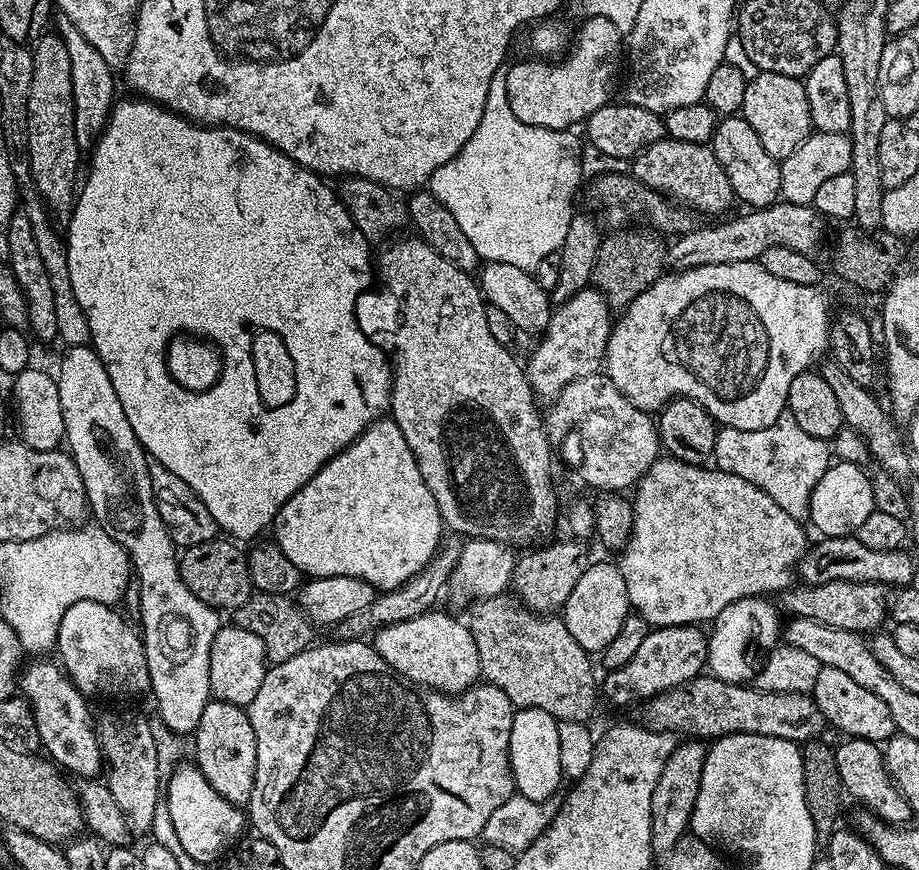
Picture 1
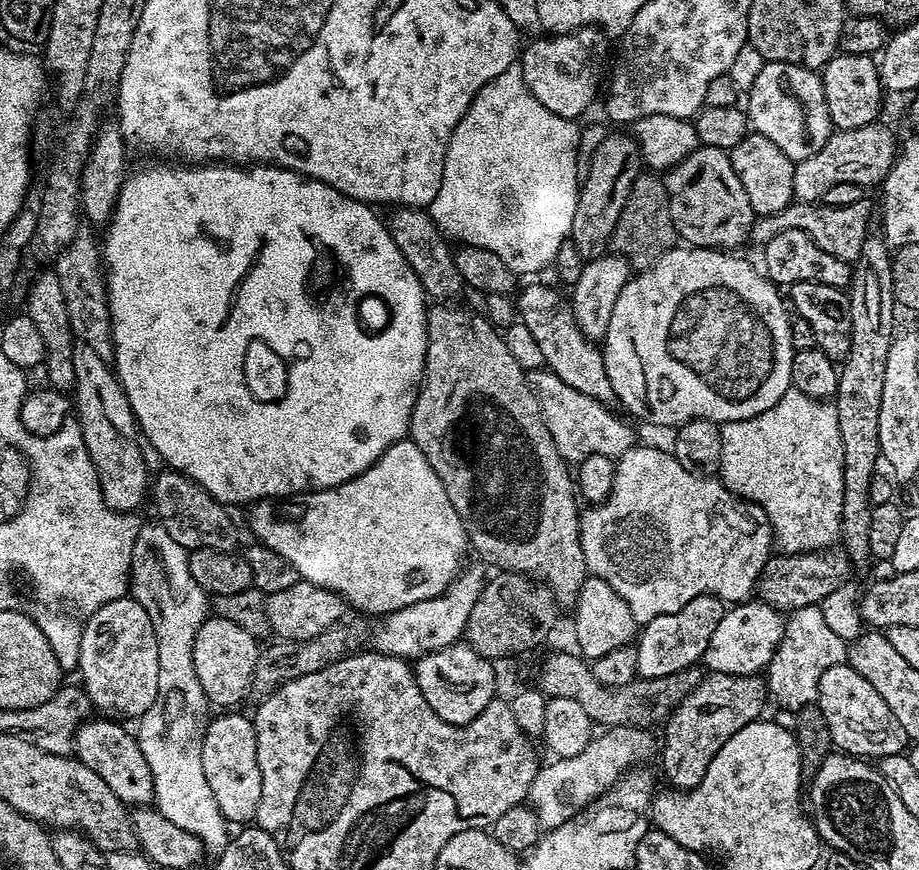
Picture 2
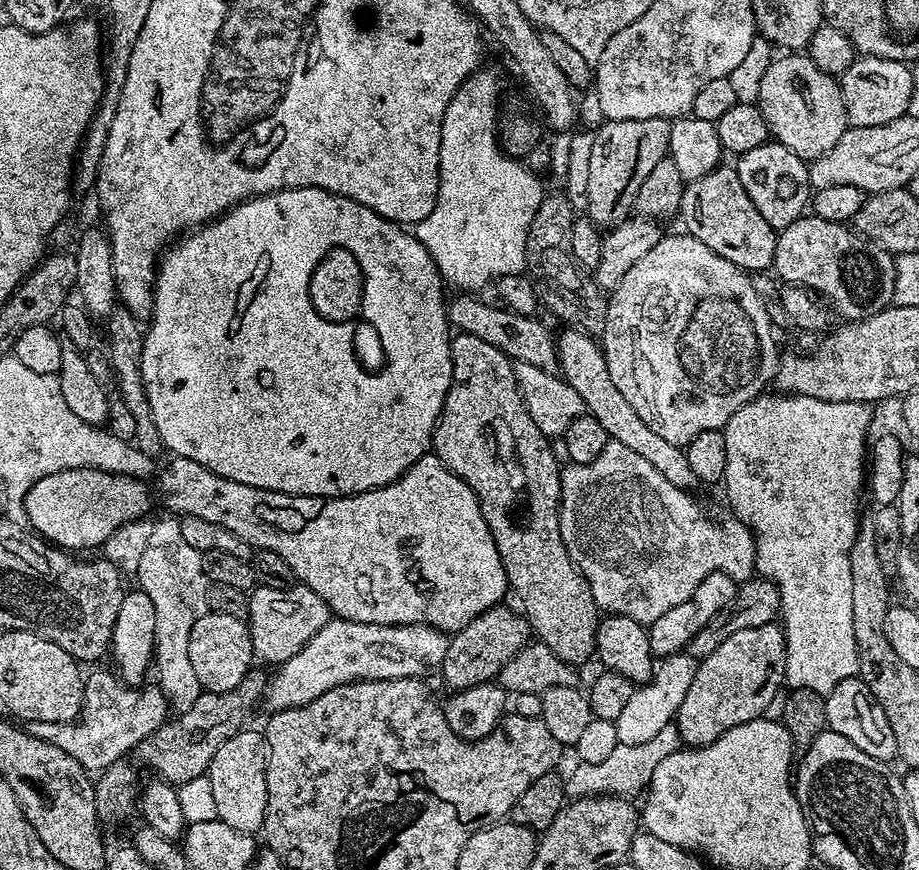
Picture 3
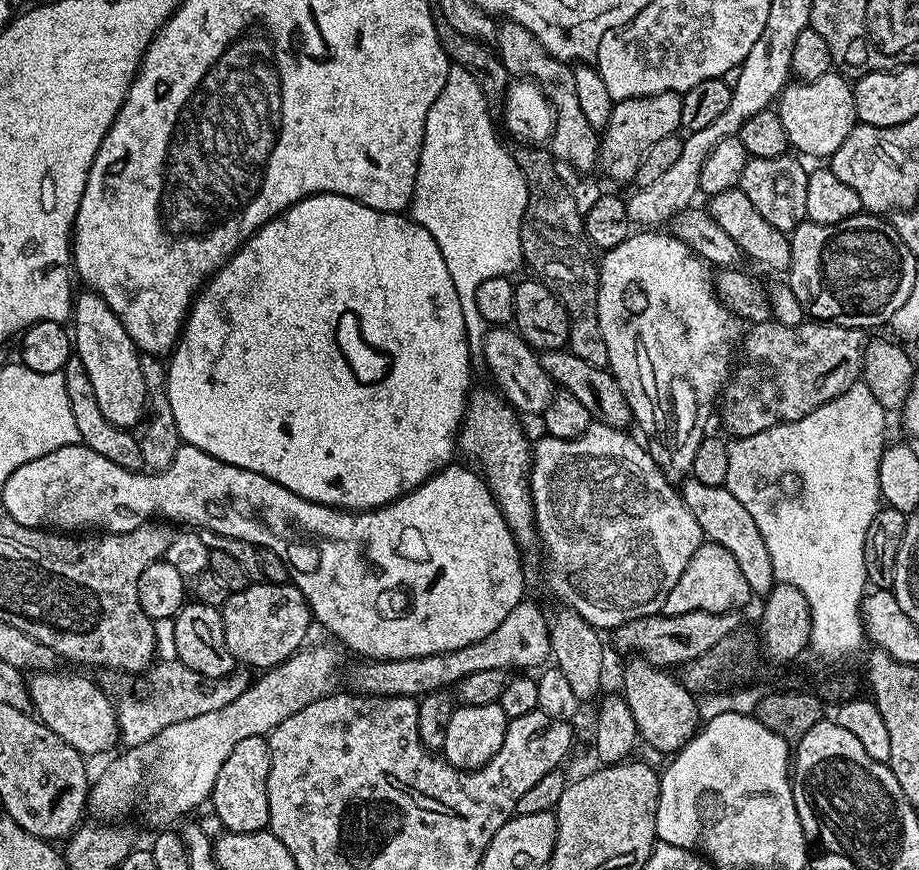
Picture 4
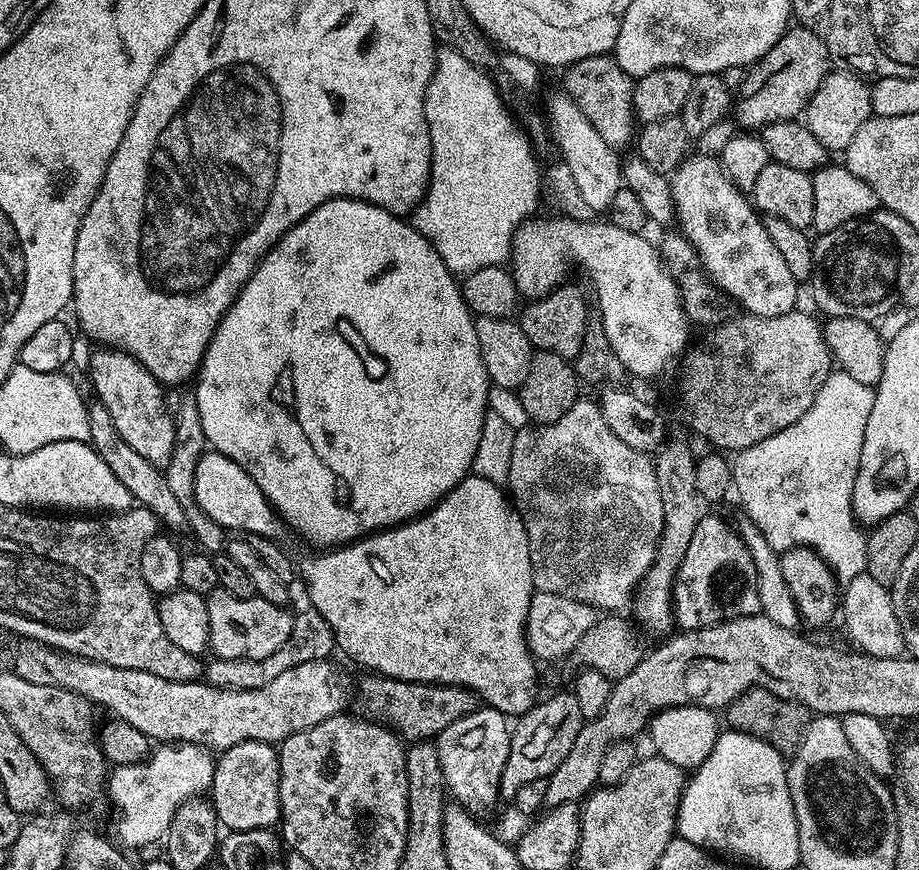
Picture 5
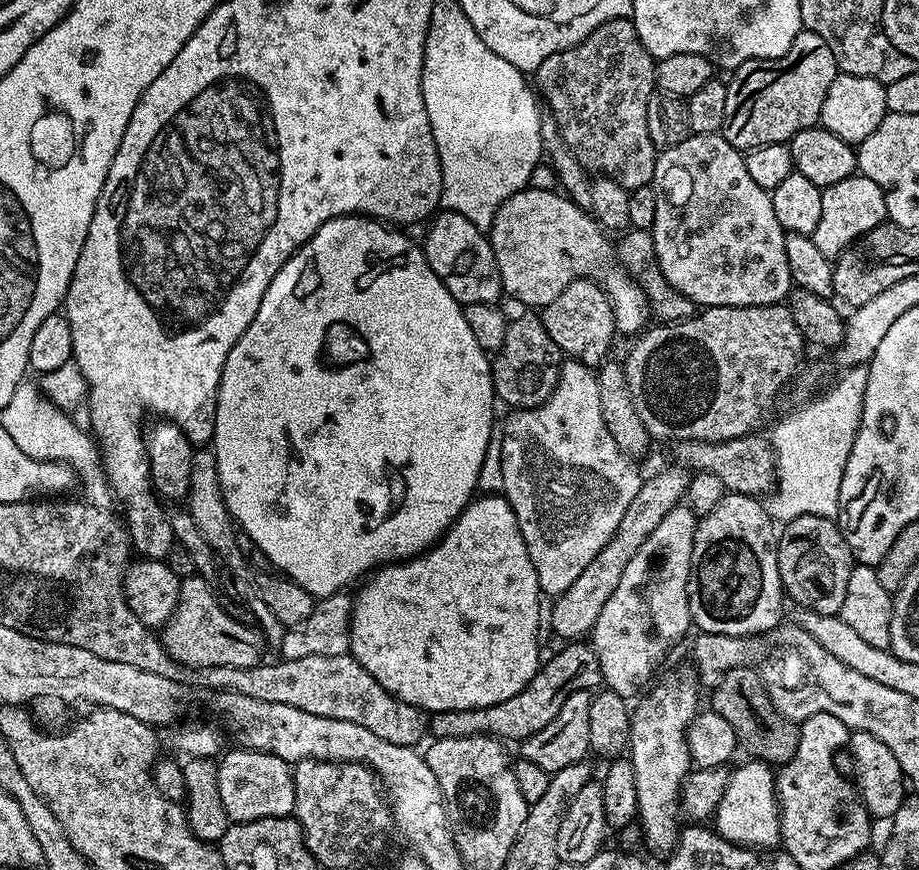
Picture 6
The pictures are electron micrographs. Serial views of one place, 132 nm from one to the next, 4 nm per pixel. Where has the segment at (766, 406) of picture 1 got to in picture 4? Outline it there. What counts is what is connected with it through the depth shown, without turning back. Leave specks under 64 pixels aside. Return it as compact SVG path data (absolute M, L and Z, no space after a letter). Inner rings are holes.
M640 230L635 234L629 234L625 240L618 242L618 246L607 249L599 257L598 267L600 269L598 322L602 326L602 338L606 338L608 368L613 378L618 382L622 394L626 394L626 402L628 403L628 409L632 412L633 421L637 425L640 423L641 430L648 435L648 453L652 455L656 465L664 471L664 477L667 480L673 482L683 481L691 473L694 453L698 450L698 442L702 442L706 435L704 427L707 426L708 419L711 416L713 419L714 409L718 404L718 397L723 393L724 385L728 383L728 377L733 371L734 363L732 364L732 355L735 352L737 355L738 349L742 344L742 321L717 296L714 287L714 276L710 271L709 265L701 260L690 246L686 246L676 236L669 234L667 231Z

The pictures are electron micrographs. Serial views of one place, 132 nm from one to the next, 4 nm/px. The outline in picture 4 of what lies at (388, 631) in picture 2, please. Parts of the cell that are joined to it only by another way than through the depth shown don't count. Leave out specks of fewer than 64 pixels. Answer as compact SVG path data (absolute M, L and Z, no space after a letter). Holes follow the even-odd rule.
M332 644L301 648L290 659L259 675L262 677L249 683L246 691L238 694L228 706L222 706L222 710L210 710L210 714L198 714L198 718L166 726L166 730L145 744L121 751L121 756L110 761L101 770L100 777L91 781L88 808L105 821L115 821L115 816L124 816L131 810L144 788L150 823L168 826L171 820L184 818L179 816L194 811L203 800L205 803L211 797L222 762L230 758L230 750L234 750L242 738L267 737L273 728L286 722L290 714L298 714L298 710L329 695L337 687L340 652L335 648L337 645Z

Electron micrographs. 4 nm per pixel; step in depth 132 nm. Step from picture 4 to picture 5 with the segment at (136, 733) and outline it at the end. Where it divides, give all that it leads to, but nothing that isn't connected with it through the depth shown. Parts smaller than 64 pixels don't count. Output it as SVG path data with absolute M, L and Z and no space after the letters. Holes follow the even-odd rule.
M305 607L305 612L296 612L292 618L290 638L274 650L264 660L235 660L234 658L212 658L203 665L202 676L207 683L215 688L233 688L234 690L258 690L267 686L273 678L279 678L286 670L294 670L302 662L314 662L315 660L327 660L336 648L336 639L322 614L318 614L315 608Z

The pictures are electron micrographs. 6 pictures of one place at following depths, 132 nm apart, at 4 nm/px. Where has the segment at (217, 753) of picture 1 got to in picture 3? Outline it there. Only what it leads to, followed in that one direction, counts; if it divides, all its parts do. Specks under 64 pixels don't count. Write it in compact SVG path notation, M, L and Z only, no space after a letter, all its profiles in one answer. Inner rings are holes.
M259 731L235 732L222 746L210 762L206 782L212 791L212 801L216 807L216 819L226 822L239 832L259 833L264 827L268 795L266 794L266 762L268 745Z

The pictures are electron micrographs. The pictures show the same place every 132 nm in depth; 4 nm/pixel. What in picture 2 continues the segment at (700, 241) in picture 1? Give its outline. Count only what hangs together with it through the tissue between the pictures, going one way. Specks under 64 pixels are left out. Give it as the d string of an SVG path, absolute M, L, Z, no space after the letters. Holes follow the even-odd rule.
M867 199L850 202L850 206L830 206L823 202L814 204L792 203L786 210L778 210L778 214L759 217L752 225L751 243L762 246L775 238L782 230L802 230L802 234L810 234L826 254L839 260L855 262L860 257L862 242L870 235L868 223L872 220L872 208Z

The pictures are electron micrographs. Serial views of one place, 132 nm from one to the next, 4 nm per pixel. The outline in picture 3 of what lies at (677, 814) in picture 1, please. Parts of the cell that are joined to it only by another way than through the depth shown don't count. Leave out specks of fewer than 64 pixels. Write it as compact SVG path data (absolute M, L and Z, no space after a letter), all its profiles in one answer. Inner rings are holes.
M773 622L730 634L714 654L703 657L697 673L674 719L680 739L688 748L701 748L734 726L761 719L781 695L786 681L786 638L784 629Z

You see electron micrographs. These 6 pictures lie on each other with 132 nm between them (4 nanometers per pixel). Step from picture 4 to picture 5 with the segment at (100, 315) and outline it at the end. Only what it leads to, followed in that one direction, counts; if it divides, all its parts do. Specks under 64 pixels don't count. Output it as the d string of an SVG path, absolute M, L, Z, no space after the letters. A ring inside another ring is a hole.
M100 346L95 350L97 352L88 364L92 388L96 391L95 399L106 406L118 434L122 434L122 439L133 450L142 454L142 458L146 458L146 462L150 462L155 468L167 468L170 454L174 454L176 421L172 418L170 404L164 401L165 389L160 381L153 378L150 370L142 367L129 352L107 346Z

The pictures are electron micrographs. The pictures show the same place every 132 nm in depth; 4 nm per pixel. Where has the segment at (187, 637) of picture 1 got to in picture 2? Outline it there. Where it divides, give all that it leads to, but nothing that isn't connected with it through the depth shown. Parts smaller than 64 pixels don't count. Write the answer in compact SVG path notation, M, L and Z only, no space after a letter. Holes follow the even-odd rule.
M77 354L70 392L74 397L74 420L80 425L86 450L90 450L102 498L116 512L135 513L136 507L143 500L145 503L149 495L150 472L148 476L148 464L144 461L145 449L138 435L136 415L132 413L113 365L91 354Z

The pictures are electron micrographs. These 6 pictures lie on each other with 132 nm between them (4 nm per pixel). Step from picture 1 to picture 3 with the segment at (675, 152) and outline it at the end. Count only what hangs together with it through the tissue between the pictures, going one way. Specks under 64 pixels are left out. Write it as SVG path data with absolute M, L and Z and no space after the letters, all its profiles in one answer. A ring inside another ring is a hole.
M721 166L710 170L708 174L702 174L702 178L687 181L684 185L678 216L679 219L684 219L683 231L687 235L698 238L698 242L710 246L710 250L714 250L714 254L722 254L722 258L726 258L726 262L734 262L734 266L744 269L749 274L764 272L767 268L769 271L773 267L777 229L772 228L770 222L766 222L766 218L762 218L762 214L758 214L754 202L750 202L750 194L746 194L746 190L742 187L735 167Z

